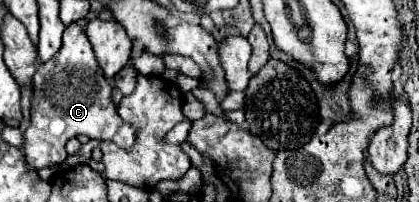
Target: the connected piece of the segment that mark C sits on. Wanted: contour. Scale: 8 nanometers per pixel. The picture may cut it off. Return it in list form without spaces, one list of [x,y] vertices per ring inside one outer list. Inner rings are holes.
[[[78,24],[66,26],[60,52],[56,52],[48,64],[38,64],[30,112],[32,118],[24,132],[22,152],[28,166],[34,170],[62,164],[68,158],[66,142],[80,134],[96,140],[112,140],[118,146],[132,146],[134,142],[134,130],[116,114],[110,82],[100,74],[92,46]]]

